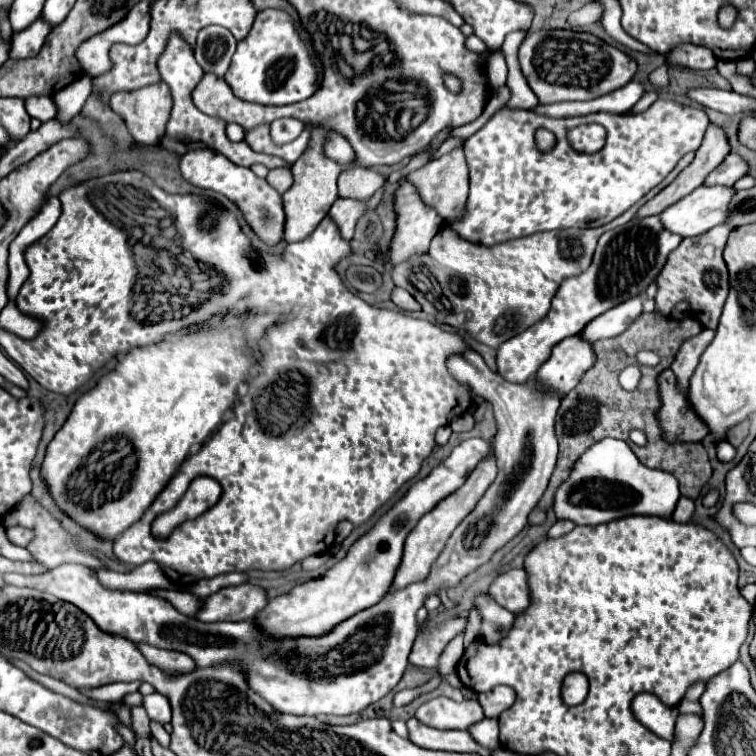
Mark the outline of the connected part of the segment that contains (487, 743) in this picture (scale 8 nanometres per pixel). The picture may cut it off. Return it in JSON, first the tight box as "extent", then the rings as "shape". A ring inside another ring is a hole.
{"extent":[469,718,499,750],"shape":[[[485,718],[485,720],[481,720],[481,722],[477,722],[477,724],[473,724],[471,728],[469,728],[469,732],[471,732],[471,736],[481,744],[481,746],[485,746],[485,748],[489,748],[489,750],[497,750],[499,748],[499,728],[497,728],[497,720],[489,720],[489,718]]]}

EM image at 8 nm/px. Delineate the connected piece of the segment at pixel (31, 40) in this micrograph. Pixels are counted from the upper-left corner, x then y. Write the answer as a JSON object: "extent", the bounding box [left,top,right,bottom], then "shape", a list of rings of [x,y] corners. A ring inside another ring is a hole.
{"extent":[11,18,53,58],"shape":[[[37,18],[27,30],[21,30],[19,34],[15,34],[13,44],[11,44],[11,58],[31,58],[35,56],[47,34],[53,30],[51,24],[47,24],[45,18]]]}

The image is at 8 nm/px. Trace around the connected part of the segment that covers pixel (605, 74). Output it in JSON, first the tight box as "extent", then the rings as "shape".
{"extent":[519,30,637,104],"shape":[[[537,30],[529,32],[519,46],[519,62],[523,76],[541,104],[555,104],[567,100],[593,100],[609,94],[627,82],[637,72],[637,62],[625,52],[609,46],[589,32],[573,30]]]}

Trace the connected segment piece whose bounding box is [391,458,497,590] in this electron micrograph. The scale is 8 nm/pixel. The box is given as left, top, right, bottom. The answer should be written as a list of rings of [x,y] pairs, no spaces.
[[[485,458],[465,480],[465,484],[455,490],[453,494],[449,494],[445,500],[441,500],[429,514],[425,514],[419,524],[411,530],[411,534],[405,540],[405,552],[403,552],[403,562],[395,574],[393,586],[391,590],[399,590],[405,588],[407,584],[413,582],[423,582],[431,570],[431,564],[437,560],[437,556],[441,554],[441,550],[445,548],[445,542],[449,540],[449,536],[453,534],[453,530],[459,526],[459,522],[475,508],[477,500],[485,494],[485,490],[491,486],[491,482],[497,476],[497,466],[495,466],[495,458]]]

